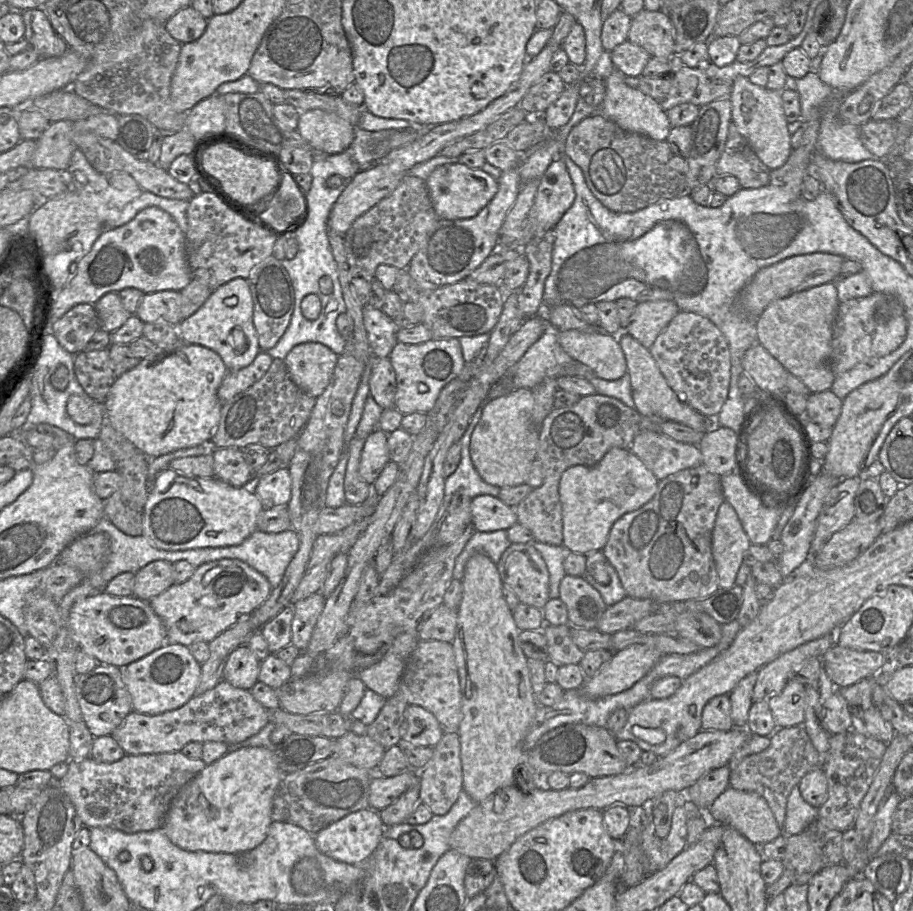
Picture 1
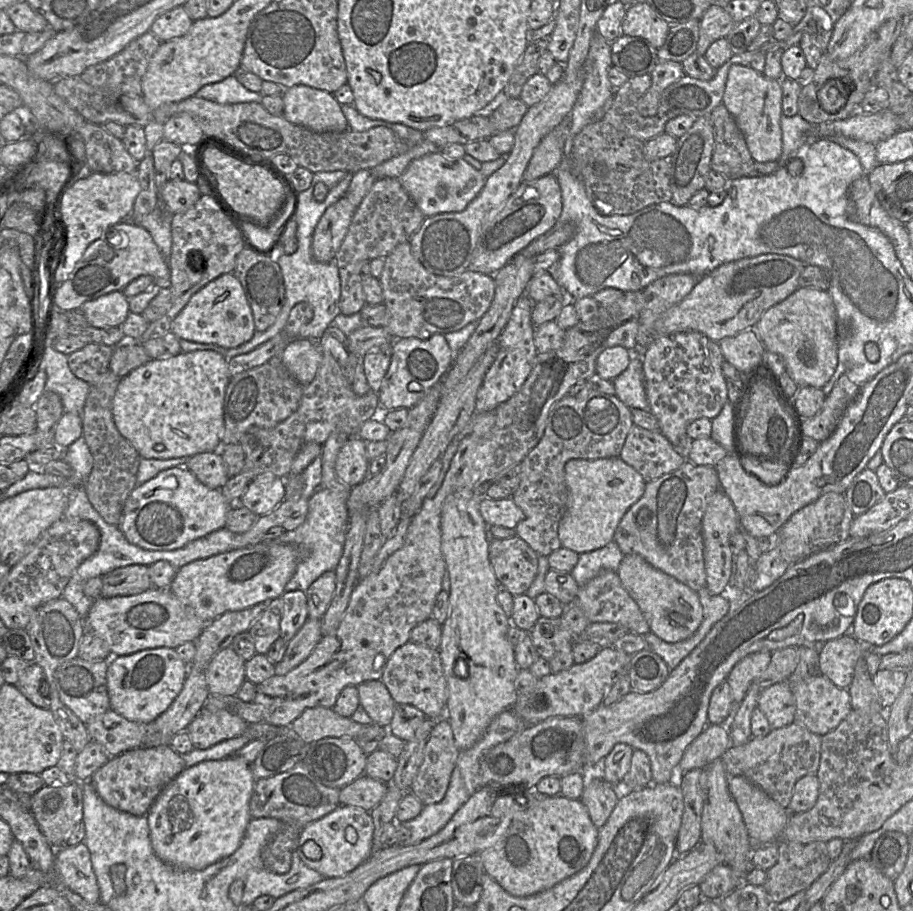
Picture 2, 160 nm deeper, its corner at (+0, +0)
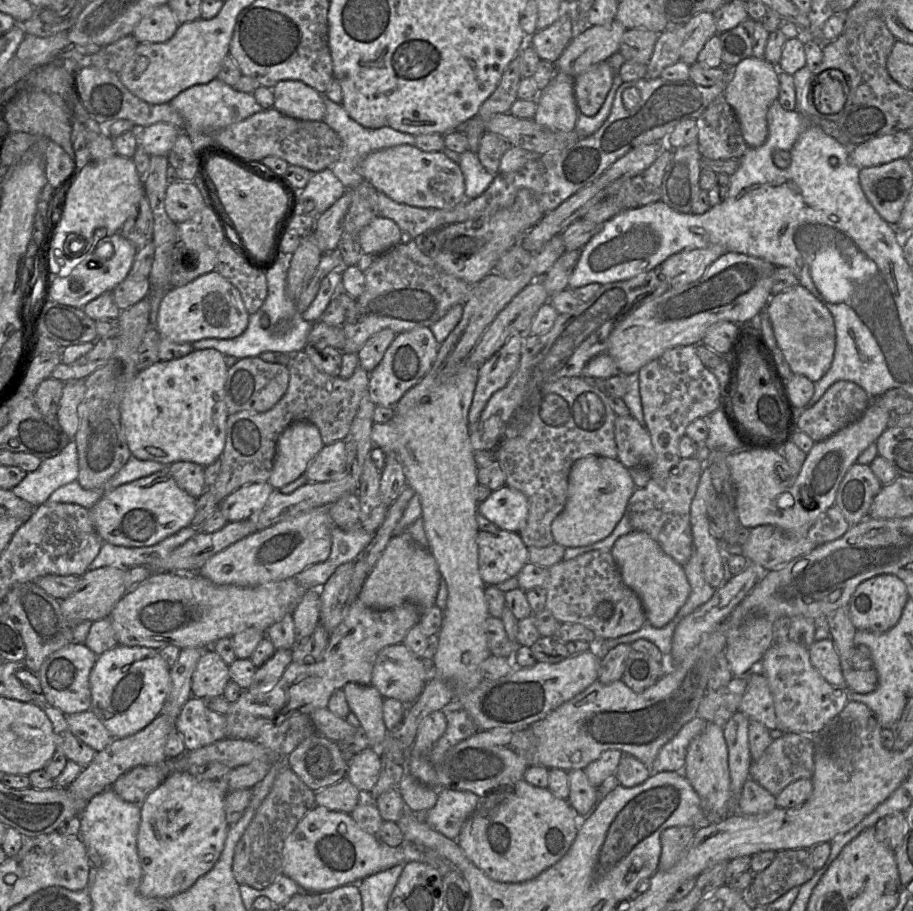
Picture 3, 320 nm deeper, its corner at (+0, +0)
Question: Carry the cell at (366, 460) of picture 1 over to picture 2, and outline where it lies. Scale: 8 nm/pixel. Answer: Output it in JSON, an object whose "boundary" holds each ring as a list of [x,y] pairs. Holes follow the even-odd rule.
{"boundary":[[[352,437],[346,441],[337,455],[335,472],[342,482],[352,488],[369,476],[369,463],[365,441]]]}

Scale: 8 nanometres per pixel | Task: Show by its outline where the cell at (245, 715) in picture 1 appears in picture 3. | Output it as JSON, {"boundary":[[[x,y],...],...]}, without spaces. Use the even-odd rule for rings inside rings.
{"boundary":[[[91,710],[68,714],[66,721],[70,731],[96,752],[103,750],[114,740],[114,737]]]}

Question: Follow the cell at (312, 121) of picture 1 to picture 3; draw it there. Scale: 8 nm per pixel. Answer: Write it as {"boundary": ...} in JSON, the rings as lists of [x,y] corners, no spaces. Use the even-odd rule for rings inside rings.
{"boundary":[[[280,81],[274,88],[274,107],[280,113],[300,120],[323,121],[326,106],[321,94],[301,81]]]}

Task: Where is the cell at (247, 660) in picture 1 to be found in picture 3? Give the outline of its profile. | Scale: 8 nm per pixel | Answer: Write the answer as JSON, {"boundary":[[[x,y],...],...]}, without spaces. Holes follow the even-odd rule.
{"boundary":[[[212,648],[207,649],[199,659],[192,675],[192,697],[223,696],[229,681],[231,681],[229,665]]]}

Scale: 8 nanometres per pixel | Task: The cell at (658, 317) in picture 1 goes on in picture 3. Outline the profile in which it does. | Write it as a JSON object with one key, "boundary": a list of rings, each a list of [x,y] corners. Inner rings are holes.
{"boundary":[[[719,245],[684,250],[670,256],[658,268],[670,287],[680,287],[699,279],[724,253]]]}

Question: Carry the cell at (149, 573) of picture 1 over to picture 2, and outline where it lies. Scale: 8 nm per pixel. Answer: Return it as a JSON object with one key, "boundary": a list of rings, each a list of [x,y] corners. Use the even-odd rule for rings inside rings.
{"boundary":[[[129,565],[117,568],[102,577],[101,597],[130,596],[153,587],[149,566]]]}

